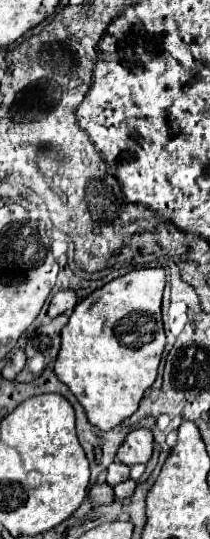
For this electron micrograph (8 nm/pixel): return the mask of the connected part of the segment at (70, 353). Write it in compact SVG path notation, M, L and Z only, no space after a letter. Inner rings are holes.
M160 267L134 269L82 299L74 307L68 325L62 329L62 347L54 363L54 373L76 395L78 403L86 411L88 421L102 431L110 431L128 419L138 409L144 391L156 381L158 363L166 345L164 325L160 317L164 283L166 273Z

